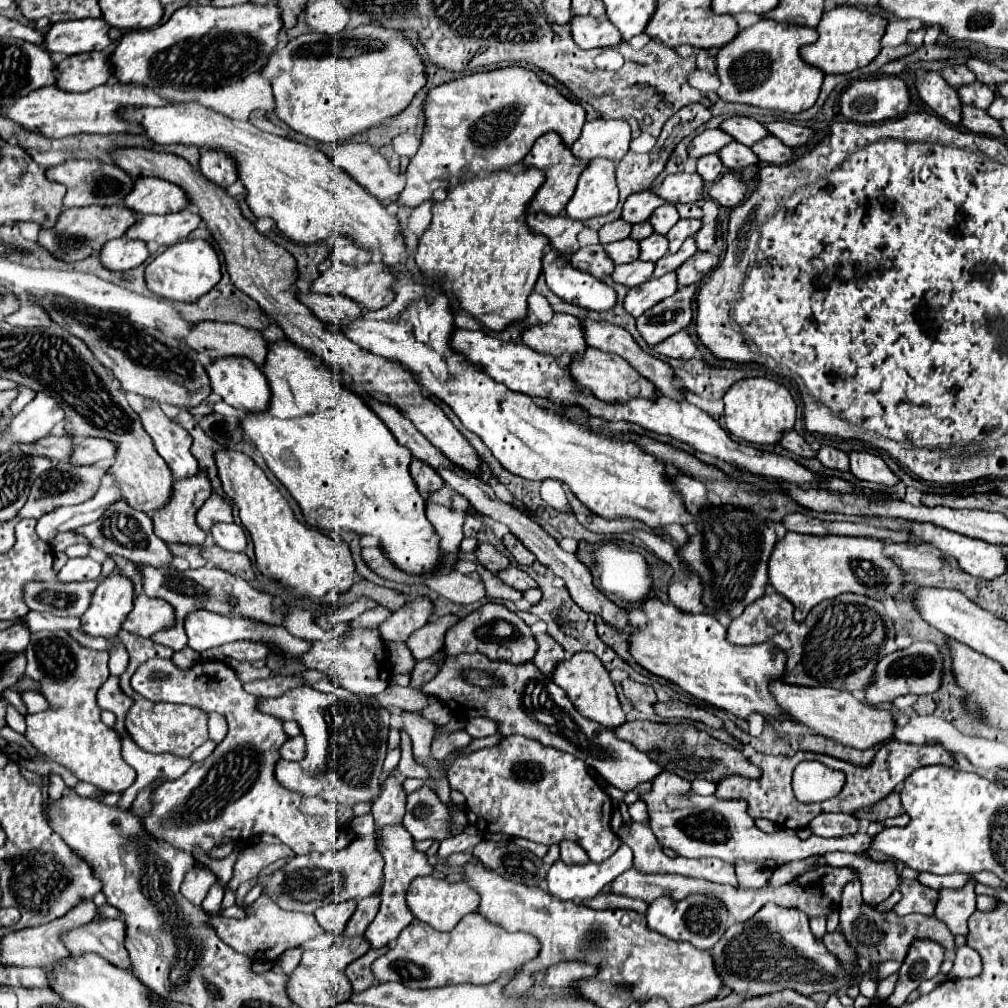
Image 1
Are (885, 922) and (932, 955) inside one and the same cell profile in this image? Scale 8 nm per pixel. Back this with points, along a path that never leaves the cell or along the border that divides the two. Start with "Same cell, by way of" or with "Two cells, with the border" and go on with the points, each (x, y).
Two cells, with the border (902, 963), (905, 957), (907, 957), (909, 947), (917, 939), (937, 941), (946, 950), (947, 954)

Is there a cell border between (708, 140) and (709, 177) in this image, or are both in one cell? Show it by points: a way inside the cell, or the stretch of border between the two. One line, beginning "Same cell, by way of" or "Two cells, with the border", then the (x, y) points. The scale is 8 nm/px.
Two cells, with the border (697, 159), (699, 157), (704, 157), (705, 155), (715, 153), (719, 154)

